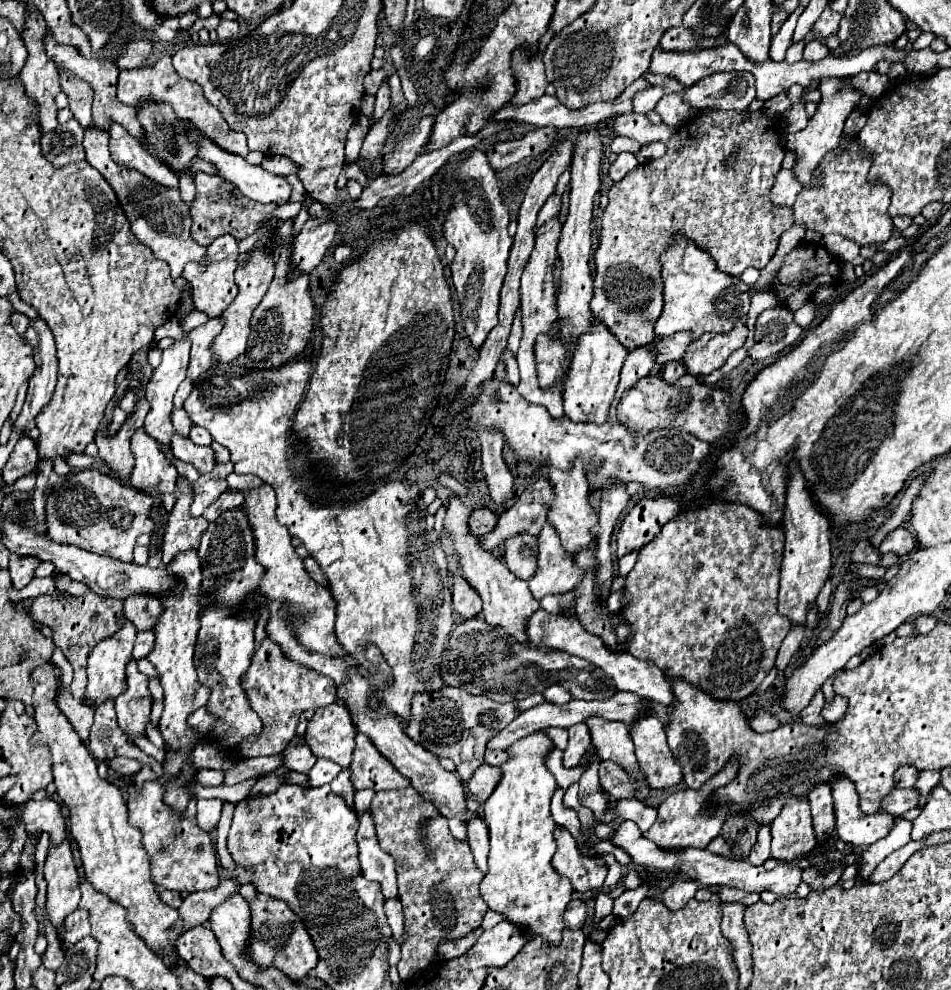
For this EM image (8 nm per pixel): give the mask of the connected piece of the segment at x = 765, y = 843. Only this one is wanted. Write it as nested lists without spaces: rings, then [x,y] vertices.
[[[762,825],[762,827],[760,827],[760,831],[758,831],[758,841],[756,841],[756,845],[752,847],[748,859],[750,859],[752,863],[758,863],[758,865],[764,865],[764,863],[770,859],[770,827],[768,827],[768,825]]]

